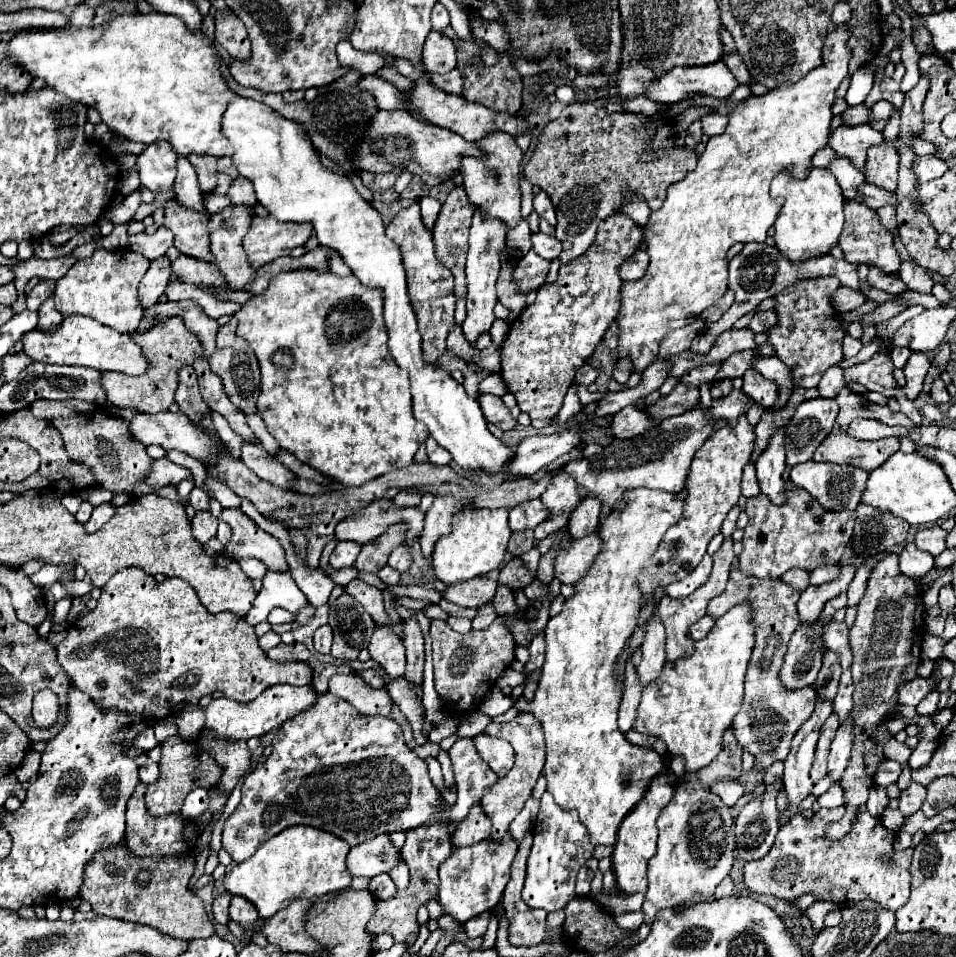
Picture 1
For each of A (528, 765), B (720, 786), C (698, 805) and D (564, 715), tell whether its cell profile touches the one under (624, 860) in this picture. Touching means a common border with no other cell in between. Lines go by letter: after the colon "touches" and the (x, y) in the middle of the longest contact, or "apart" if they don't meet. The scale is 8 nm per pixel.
A: apart
B: apart
C: touches (657, 838)
D: touches (635, 806)

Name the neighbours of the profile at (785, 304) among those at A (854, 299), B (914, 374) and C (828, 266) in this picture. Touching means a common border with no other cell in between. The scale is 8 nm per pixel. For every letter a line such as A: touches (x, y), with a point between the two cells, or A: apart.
A: touches (831, 301)
B: apart
C: touches (809, 279)

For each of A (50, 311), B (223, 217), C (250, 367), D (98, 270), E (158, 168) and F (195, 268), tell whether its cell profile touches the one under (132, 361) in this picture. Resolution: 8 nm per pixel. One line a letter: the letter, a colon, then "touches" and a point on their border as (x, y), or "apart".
A: touches (52, 330)
B: apart
C: apart
D: touches (98, 322)
E: apart
F: apart

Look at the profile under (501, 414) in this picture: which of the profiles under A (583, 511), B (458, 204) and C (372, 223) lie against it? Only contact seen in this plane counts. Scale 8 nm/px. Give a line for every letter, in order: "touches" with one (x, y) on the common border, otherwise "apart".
A: apart
B: apart
C: touches (481, 411)

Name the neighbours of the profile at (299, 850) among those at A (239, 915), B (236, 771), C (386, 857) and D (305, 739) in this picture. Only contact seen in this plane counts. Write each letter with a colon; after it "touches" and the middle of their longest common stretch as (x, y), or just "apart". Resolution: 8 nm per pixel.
A: touches (249, 902)
B: apart
C: touches (345, 863)
D: touches (292, 826)

